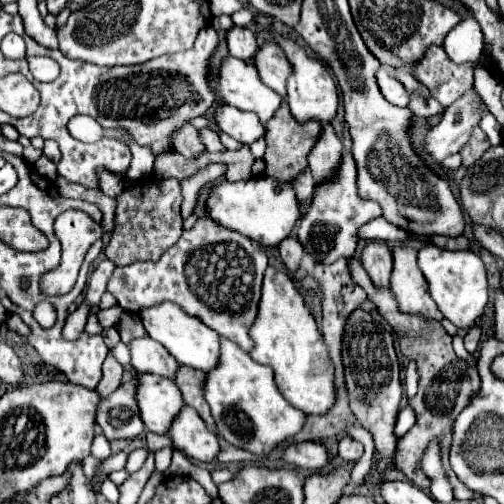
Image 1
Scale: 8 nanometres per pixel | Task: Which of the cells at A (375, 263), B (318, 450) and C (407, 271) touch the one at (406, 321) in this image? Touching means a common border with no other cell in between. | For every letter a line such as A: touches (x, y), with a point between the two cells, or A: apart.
A: touches (369, 276)
B: apart
C: touches (409, 313)

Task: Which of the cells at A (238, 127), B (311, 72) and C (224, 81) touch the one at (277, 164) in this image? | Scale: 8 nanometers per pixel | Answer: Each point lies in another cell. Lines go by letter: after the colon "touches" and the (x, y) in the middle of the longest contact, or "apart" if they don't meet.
A: touches (265, 129)
B: touches (295, 118)
C: touches (275, 112)

